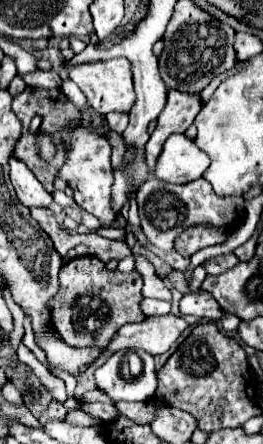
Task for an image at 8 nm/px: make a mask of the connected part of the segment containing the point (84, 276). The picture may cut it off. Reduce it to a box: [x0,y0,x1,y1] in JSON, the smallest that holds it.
[52,256,146,348]

